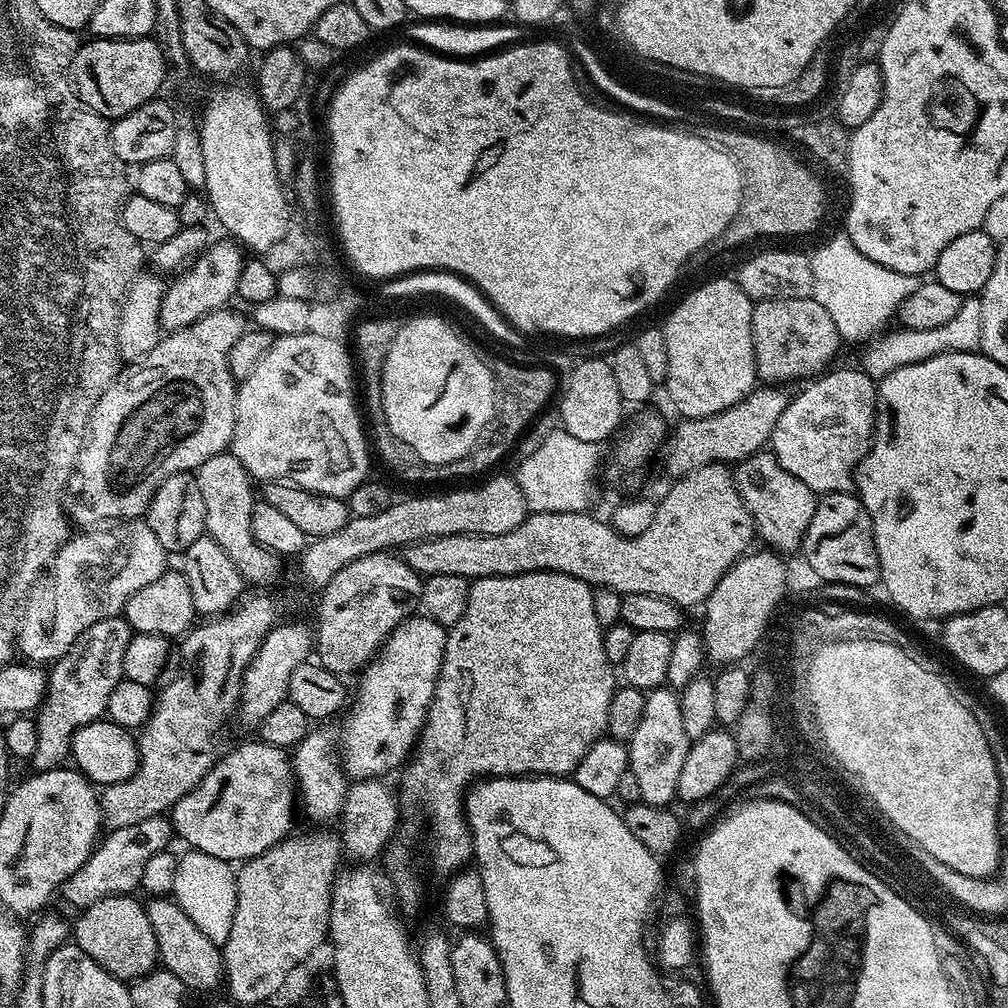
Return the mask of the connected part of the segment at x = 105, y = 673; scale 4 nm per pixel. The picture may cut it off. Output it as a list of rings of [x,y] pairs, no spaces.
[[[123,615],[102,618],[102,622],[94,622],[90,630],[82,630],[74,646],[70,646],[63,658],[51,665],[48,689],[34,716],[38,750],[30,764],[35,771],[45,772],[61,767],[69,759],[76,731],[107,713],[110,690],[114,690],[114,686],[124,679],[126,646],[130,646],[133,635],[132,627]]]

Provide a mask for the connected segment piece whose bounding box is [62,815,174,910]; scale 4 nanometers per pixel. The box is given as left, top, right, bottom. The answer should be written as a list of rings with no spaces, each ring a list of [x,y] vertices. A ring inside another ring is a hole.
[[[159,815],[146,822],[134,822],[134,826],[113,828],[107,835],[92,849],[88,861],[62,886],[65,902],[75,910],[88,908],[113,894],[135,893],[141,887],[143,868],[150,858],[169,847],[168,839],[173,839],[174,833],[171,819]]]

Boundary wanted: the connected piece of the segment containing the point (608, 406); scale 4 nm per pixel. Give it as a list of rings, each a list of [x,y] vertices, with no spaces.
[[[581,359],[574,374],[566,378],[565,386],[558,396],[558,411],[563,431],[574,434],[574,438],[604,442],[621,427],[620,419],[624,416],[626,403],[619,393],[618,384],[611,363],[604,360]]]

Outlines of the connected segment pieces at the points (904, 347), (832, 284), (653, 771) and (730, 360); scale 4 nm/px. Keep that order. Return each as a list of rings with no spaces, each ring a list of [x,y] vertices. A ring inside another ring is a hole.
[[[976,298],[965,299],[964,305],[946,322],[946,326],[938,326],[934,330],[895,330],[889,336],[876,340],[864,352],[863,371],[873,378],[883,378],[902,366],[910,366],[922,362],[926,358],[936,356],[940,352],[974,352],[980,347],[982,334],[982,310]]]
[[[840,234],[833,240],[828,240],[816,253],[811,253],[812,269],[814,270],[814,290],[811,299],[816,300],[834,318],[834,326],[838,326],[841,341],[864,340],[872,336],[888,319],[897,315],[900,304],[910,294],[914,294],[918,283],[917,277],[898,274],[886,266],[878,266],[878,262],[870,262],[862,250],[852,245],[847,235]]]
[[[667,686],[651,689],[646,695],[646,710],[642,710],[642,722],[632,735],[628,749],[628,767],[638,778],[640,800],[659,808],[676,800],[678,778],[686,763],[690,741],[682,727],[682,710],[677,693]]]
[[[708,280],[696,288],[662,324],[666,334],[666,358],[670,358],[666,389],[672,404],[681,417],[697,420],[710,414],[718,414],[746,398],[757,387],[756,359],[752,341],[753,301],[741,290],[739,283],[732,280]]]

